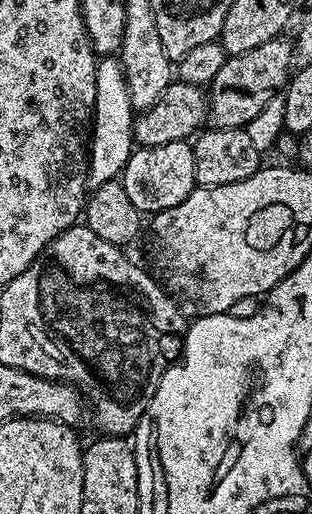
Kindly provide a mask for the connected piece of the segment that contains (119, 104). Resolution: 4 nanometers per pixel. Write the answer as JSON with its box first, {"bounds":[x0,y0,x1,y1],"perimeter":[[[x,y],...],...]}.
{"bounds":[87,56,134,190],"perimeter":[[[101,56],[96,62],[96,104],[92,106],[90,122],[87,183],[89,190],[97,189],[107,181],[117,180],[123,174],[134,151],[133,124],[134,110],[130,103],[130,91],[126,87],[124,67],[115,56]]]}

